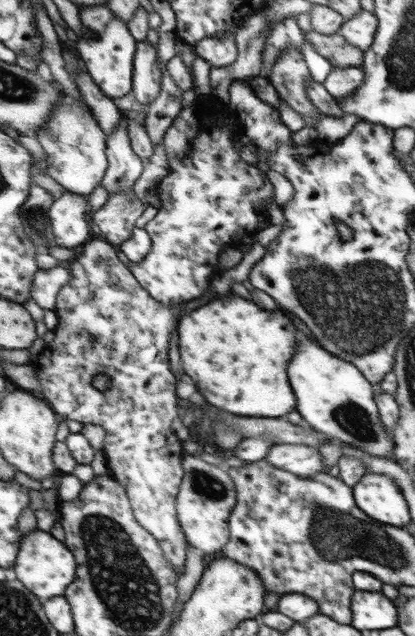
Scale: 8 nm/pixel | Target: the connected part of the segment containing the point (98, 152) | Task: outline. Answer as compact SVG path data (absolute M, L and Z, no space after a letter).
M65 95L61 101L58 101L57 109L53 111L50 122L35 136L47 151L48 161L51 165L49 173L69 192L91 196L95 189L105 181L110 169L110 157L107 153L109 135L103 129L98 117L93 113L93 109L85 101L77 101L69 95Z

